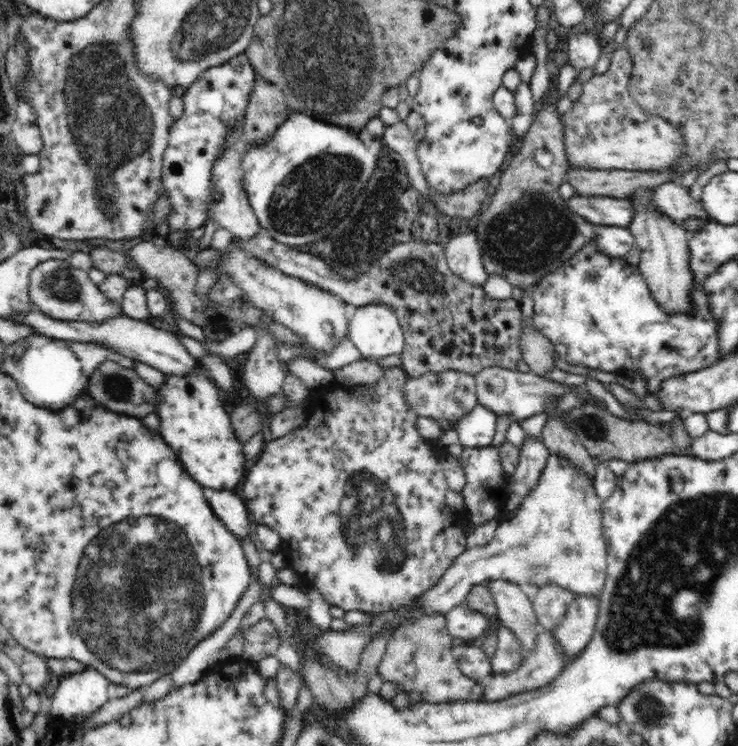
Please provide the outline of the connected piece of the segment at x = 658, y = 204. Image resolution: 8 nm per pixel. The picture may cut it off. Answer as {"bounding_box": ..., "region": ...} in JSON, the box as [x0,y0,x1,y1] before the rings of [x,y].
{"bounding_box":[652,182,710,226],"region":[[[679,182],[660,184],[652,194],[652,205],[682,226],[683,220],[694,217],[704,224],[710,222],[710,216],[701,207],[701,201],[692,199],[690,190],[683,188]]]}

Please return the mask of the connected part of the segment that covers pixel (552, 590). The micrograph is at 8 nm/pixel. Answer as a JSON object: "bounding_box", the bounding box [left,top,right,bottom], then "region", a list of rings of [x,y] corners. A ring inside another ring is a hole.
{"bounding_box":[532,583,575,633],"region":[[[548,583],[540,586],[532,602],[537,622],[551,633],[564,618],[569,604],[575,597],[573,592],[560,588],[557,584]]]}

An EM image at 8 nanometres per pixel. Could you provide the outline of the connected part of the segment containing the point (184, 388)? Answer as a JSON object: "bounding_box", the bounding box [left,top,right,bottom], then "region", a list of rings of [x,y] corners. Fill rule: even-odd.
{"bounding_box":[156,362,246,491],"region":[[[199,362],[187,375],[165,375],[166,384],[156,390],[156,412],[160,417],[159,433],[172,449],[185,471],[203,487],[232,491],[246,472],[243,445],[234,435],[231,419],[220,400],[220,388],[206,375]]]}

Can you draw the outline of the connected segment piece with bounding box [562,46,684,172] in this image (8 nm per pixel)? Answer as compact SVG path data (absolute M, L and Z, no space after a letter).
M626 46L616 47L611 58L609 68L604 74L593 76L583 83L580 97L571 103L565 103L562 112L564 123L564 145L566 145L566 159L572 169L620 169L631 171L668 170L674 168L680 158L684 156L684 137L665 118L650 114L640 108L631 97L628 83L632 72L632 59Z

